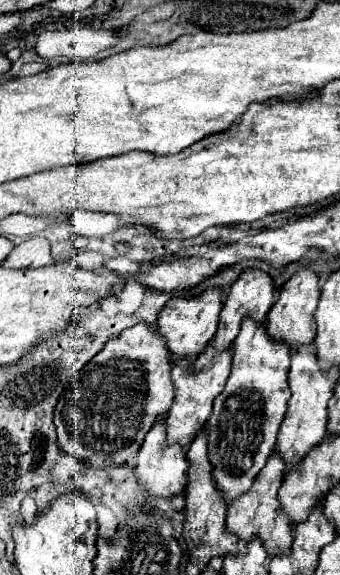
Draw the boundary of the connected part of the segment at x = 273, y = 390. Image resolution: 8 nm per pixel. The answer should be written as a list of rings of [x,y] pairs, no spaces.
[[[252,319],[242,323],[232,349],[232,371],[224,391],[214,401],[214,411],[206,427],[212,479],[228,505],[252,487],[256,475],[274,451],[276,433],[286,413],[286,375],[290,367],[290,347],[272,341],[266,327],[256,325]]]

